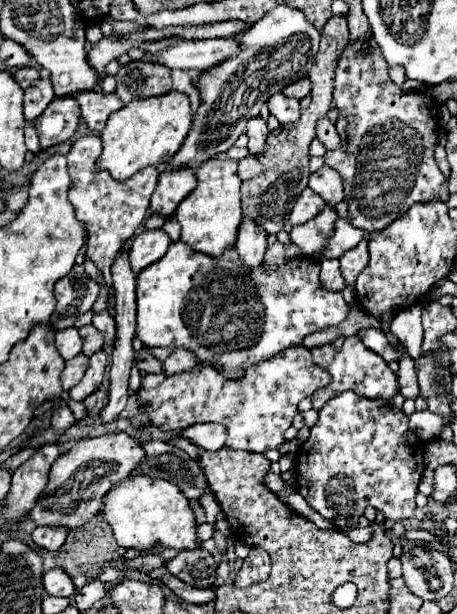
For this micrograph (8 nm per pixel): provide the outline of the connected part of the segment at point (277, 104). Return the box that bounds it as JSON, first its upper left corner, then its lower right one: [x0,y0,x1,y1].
[267,92,301,124]

